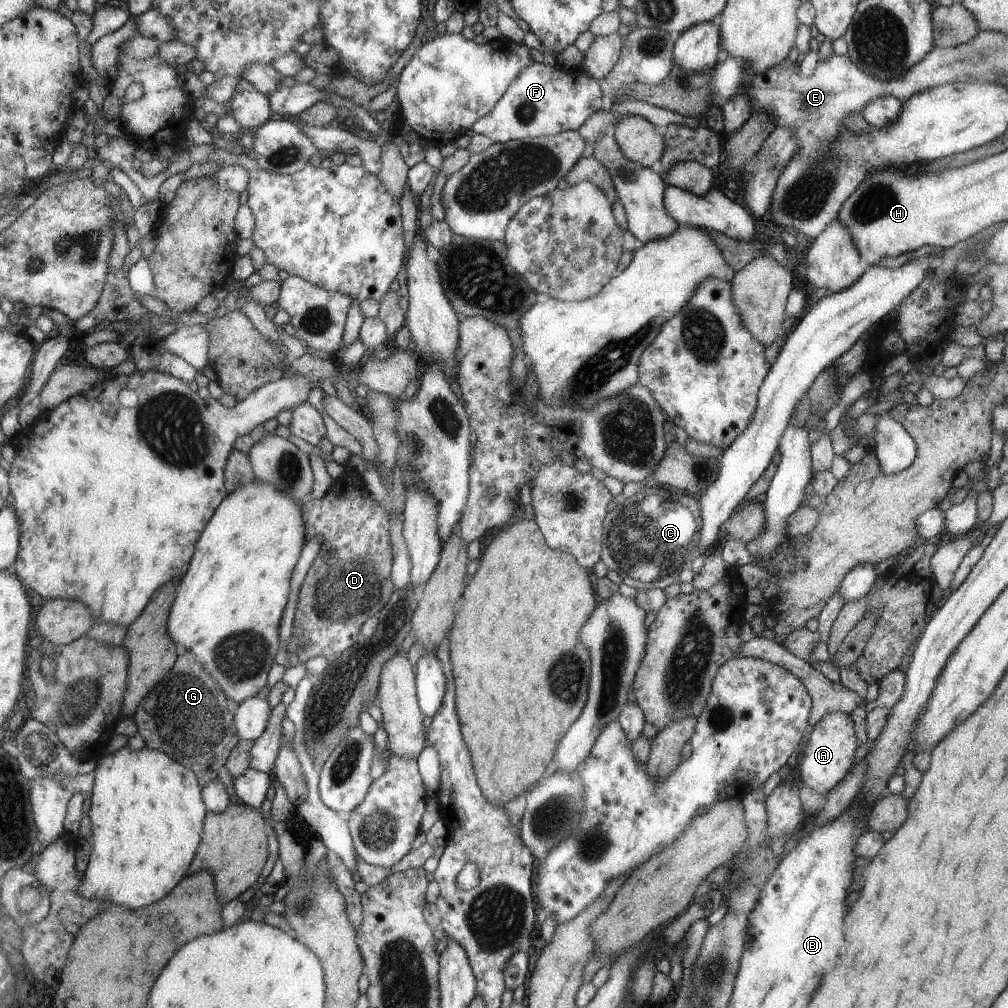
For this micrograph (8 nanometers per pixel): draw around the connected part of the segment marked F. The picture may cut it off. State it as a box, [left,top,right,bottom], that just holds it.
[468,60,603,143]

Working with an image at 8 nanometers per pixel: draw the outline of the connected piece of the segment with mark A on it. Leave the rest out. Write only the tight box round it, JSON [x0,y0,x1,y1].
[797,711,858,795]

